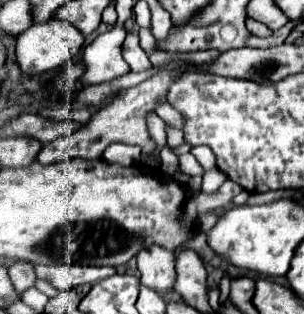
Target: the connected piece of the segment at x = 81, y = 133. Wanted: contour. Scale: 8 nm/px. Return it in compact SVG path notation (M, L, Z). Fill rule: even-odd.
M162 73L162 77L152 77L150 81L144 81L142 85L136 85L132 89L122 91L118 97L110 101L110 105L102 107L98 113L92 115L92 119L78 129L76 133L58 137L50 143L42 145L42 151L38 153L38 161L42 165L50 165L56 161L66 161L66 159L100 159L104 149L110 143L126 143L126 145L140 145L142 153L152 153L156 149L156 143L150 139L148 129L146 129L146 113L154 109L156 101L160 97L166 97L166 89L170 87L170 81L176 79L178 73Z

